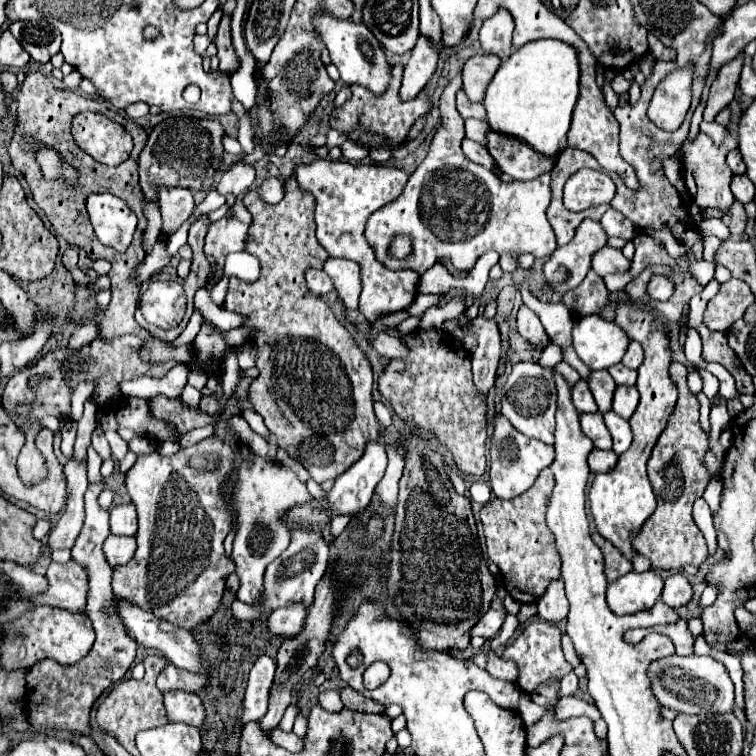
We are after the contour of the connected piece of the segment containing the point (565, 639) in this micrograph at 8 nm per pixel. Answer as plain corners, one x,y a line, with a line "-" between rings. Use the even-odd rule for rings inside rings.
563,634
561,637
562,650
565,659
572,665
572,667
577,667
580,664
580,659
578,658
573,643
567,634

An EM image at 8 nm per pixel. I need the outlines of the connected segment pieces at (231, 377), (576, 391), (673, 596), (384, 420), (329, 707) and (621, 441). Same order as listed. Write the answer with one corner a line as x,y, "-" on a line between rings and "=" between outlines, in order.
236,353
234,355
228,355
226,357
226,367
224,367
224,375
222,375
222,389
224,389
224,395
226,397
232,397
232,391
240,379
238,375
238,357
=
582,379
572,387
572,403
578,409
578,413
596,413
598,411
596,401
594,401
586,381
582,381
=
674,573
674,575
666,577
664,591
662,591
662,601
668,607
686,605
690,601
690,597
692,597
692,587
690,587
684,573
=
375,401
373,407
380,425
382,425
384,429
388,429
392,425
390,409
380,401
=
322,691
318,695
318,705
324,707
324,711
340,711
344,707
338,691
=
608,411
604,413
604,421
606,421
606,427
608,431
612,433
612,439
614,439
614,451
620,455
624,453
630,443
632,443
632,431
630,431
630,425
626,419
622,419
620,415
616,415
614,411

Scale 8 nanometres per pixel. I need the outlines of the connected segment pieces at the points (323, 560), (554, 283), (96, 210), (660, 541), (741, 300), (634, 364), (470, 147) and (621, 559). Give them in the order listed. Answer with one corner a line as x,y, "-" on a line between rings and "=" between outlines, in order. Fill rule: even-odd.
294,529
292,539
284,555
280,555
276,561
272,561
266,569
264,575
264,589
260,595
258,605
234,601
232,603
232,613
238,621
256,621
260,615
268,615
278,607
286,607
290,603
302,603
306,609
314,601
314,591
316,585
322,581
328,565
328,543
322,539
320,531
308,531
308,529
=
584,219
580,223
580,227
576,229
574,233
574,239
566,245
558,245
554,249
554,253
548,257
548,261
542,265
542,273
544,273
544,279
548,283
548,287
560,295
564,295
566,291
572,291
574,287
578,287
586,273
590,271
590,257
594,251
602,249
606,245
606,235
604,235
604,229
600,227
598,221
592,221
592,219
=
110,193
90,195
86,199
86,207
100,241
116,251
126,251
136,229
134,211
130,211
122,199
=
682,363
670,365
670,379
678,387
678,401
668,419
666,431
658,437
648,459
648,477
654,487
658,507
644,521
638,535
632,537
632,547
650,559
652,569
680,571
684,565
700,567
708,557
706,539
692,519
692,503
704,493
710,481
708,471
700,463
708,451
708,435
700,427
698,401
686,385
686,373
688,371
=
730,279
722,283
718,295
708,301
708,307
704,311
704,323
711,331
726,333
752,303
754,295
750,287
744,281
=
630,341
628,349
626,349
626,355
622,357
622,363
624,363
628,369
638,369
640,363
642,363
642,359
644,359
644,355
642,355
642,347
640,347
640,343
=
464,139
462,141
462,151
464,151
464,155
470,159
470,161
476,161
476,163
480,163
482,167
488,167
490,171
498,171
496,169
496,165
494,165
494,159
490,157
490,153
488,153
488,149
486,147
482,147
482,145
478,145
476,141
470,141
470,139
=
592,533
592,539
594,539
594,543
596,543
596,545
602,549
602,553
604,553
604,573
606,573
606,577
608,577
610,583
616,581
616,577
620,577
620,575
632,571
630,561
628,561
628,565
626,565
626,557
620,553
618,547
614,547
608,539
604,539
604,537
598,535
598,533

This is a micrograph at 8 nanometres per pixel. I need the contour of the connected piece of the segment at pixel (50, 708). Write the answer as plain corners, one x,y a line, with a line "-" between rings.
90,485
84,503
86,503
86,519
84,527
72,547
72,559
82,563
88,569
90,575
90,595
88,595
88,617
96,631
96,641
90,649
90,653
74,663
74,665
60,665
54,659
42,659
26,673
26,713
30,719
30,725
36,731
42,729
68,729
68,731
84,731
86,735
92,735
89,726
90,711
94,701
102,695
104,689
120,681
126,671
130,669
134,657
136,657
136,641
120,627
116,619
114,599
112,599
112,567
106,563
102,545
104,539
110,535
108,525
108,511
104,511
98,505
98,495
102,491
102,485

